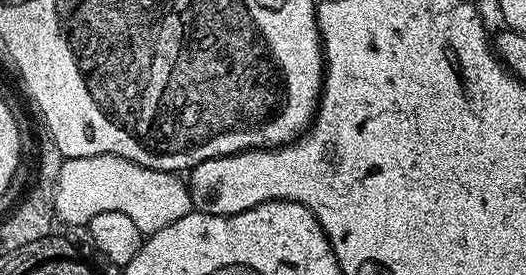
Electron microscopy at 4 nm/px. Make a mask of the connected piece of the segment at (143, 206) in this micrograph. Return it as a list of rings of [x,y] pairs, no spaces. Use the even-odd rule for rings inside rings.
[[[108,153],[69,157],[64,160],[57,179],[55,215],[62,223],[85,227],[93,215],[101,215],[101,211],[121,211],[137,223],[143,234],[150,235],[192,212],[191,190],[188,182],[179,177],[182,176],[141,167],[129,159]]]

